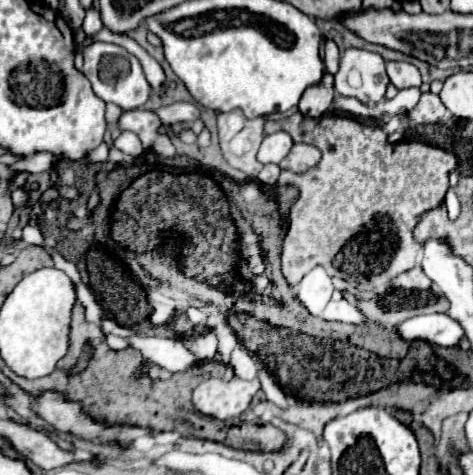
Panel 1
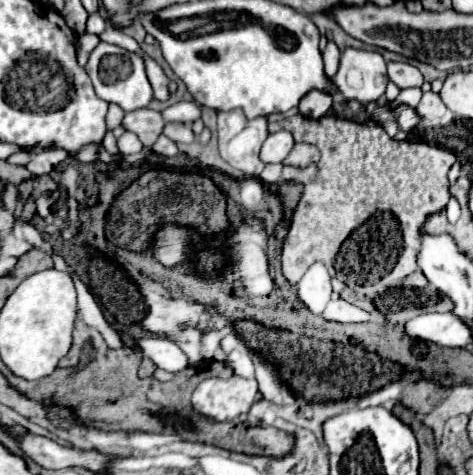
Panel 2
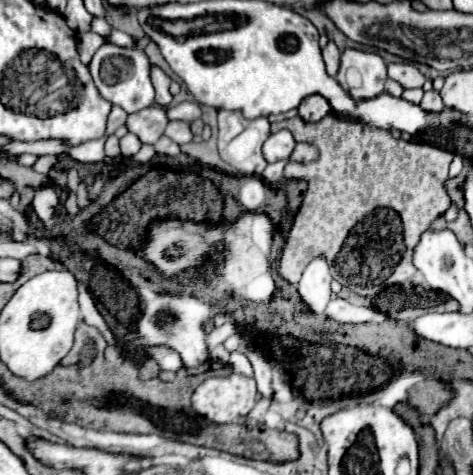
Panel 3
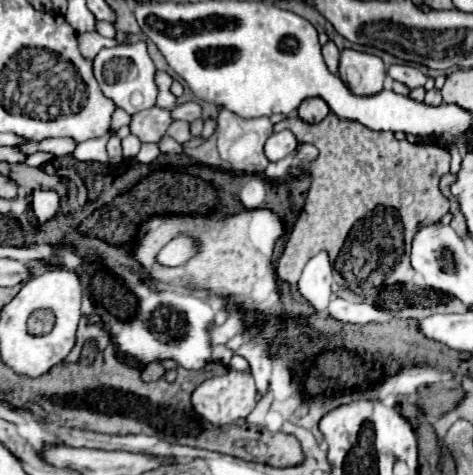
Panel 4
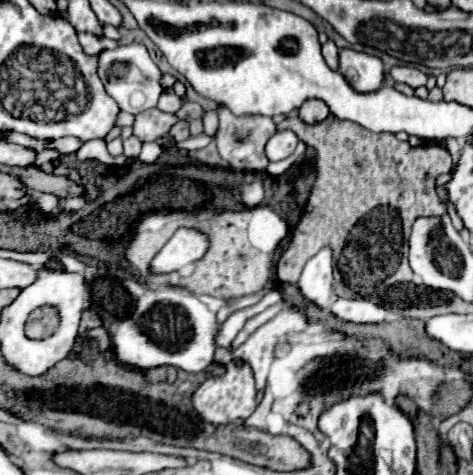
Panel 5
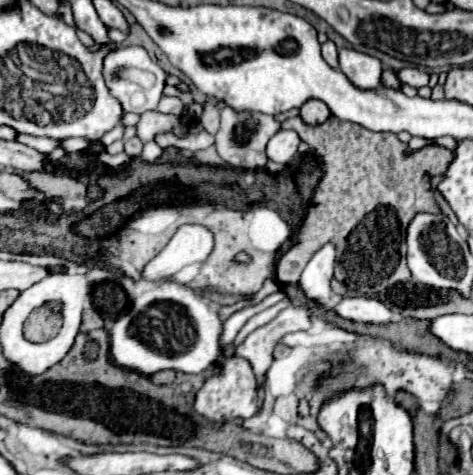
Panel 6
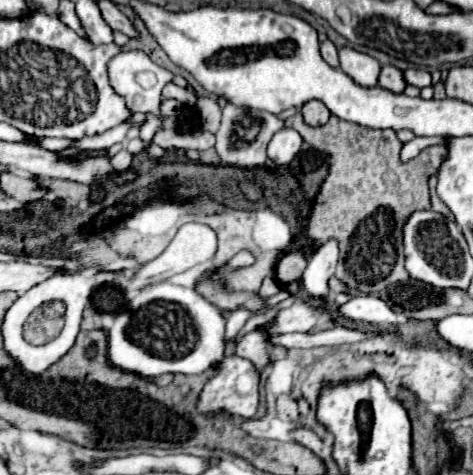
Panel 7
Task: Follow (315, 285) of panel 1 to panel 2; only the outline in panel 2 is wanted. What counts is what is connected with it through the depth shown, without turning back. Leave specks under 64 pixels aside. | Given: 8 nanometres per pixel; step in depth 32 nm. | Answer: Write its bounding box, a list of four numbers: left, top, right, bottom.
[296,264,332,316]

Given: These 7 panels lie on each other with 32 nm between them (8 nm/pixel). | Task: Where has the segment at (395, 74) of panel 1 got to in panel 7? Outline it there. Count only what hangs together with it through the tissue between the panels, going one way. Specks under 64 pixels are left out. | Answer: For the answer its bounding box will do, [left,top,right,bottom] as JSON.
[402,68,430,88]

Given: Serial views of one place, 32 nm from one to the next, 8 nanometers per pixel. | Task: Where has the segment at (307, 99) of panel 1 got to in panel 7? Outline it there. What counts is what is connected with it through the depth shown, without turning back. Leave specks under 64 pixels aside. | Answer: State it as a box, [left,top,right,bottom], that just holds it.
[302,100,330,126]

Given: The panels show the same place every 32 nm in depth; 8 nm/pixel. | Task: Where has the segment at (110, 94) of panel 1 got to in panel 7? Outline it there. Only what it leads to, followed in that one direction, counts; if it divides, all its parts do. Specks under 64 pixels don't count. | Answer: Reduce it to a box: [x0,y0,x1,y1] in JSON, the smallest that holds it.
[108,50,172,112]

